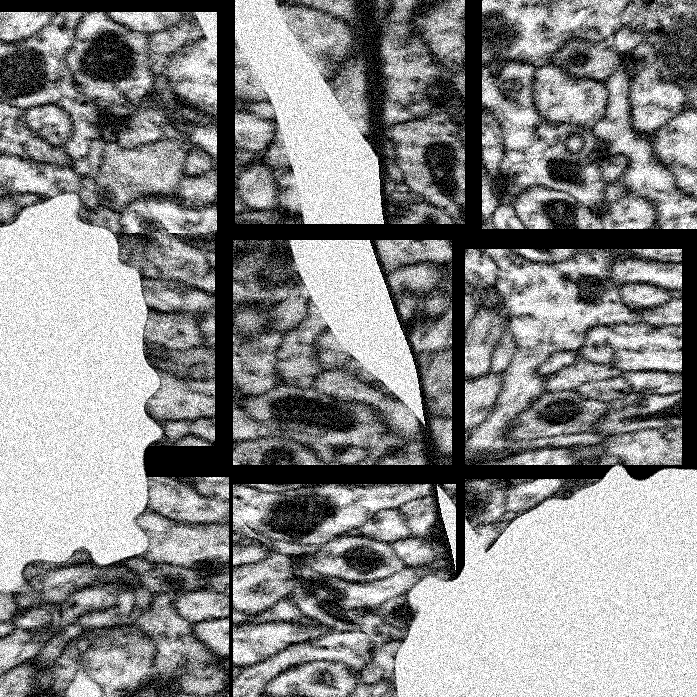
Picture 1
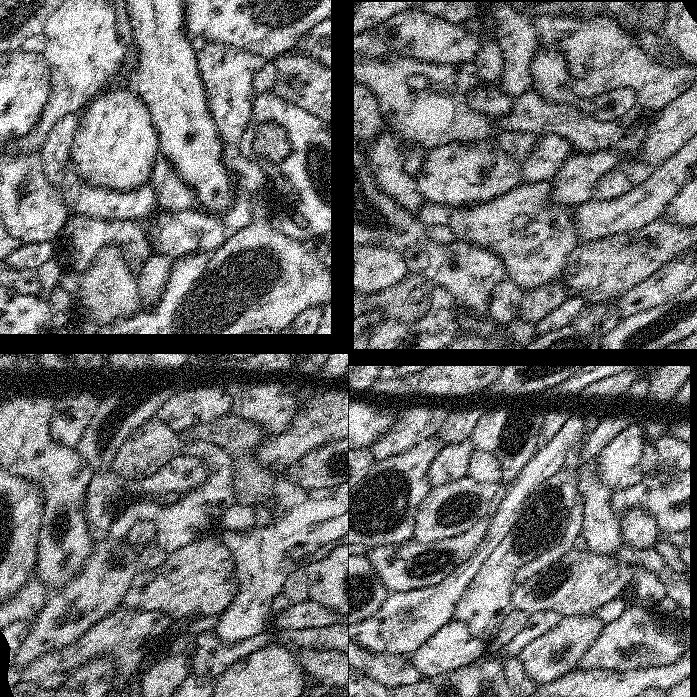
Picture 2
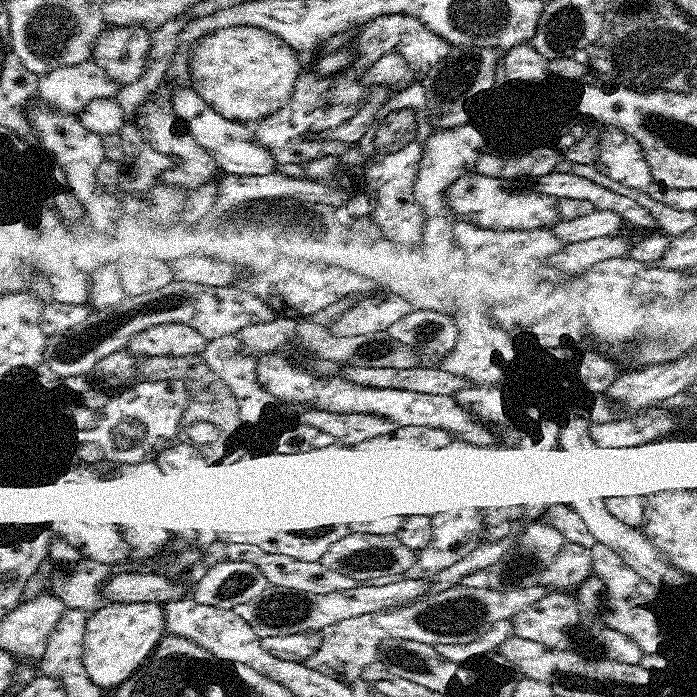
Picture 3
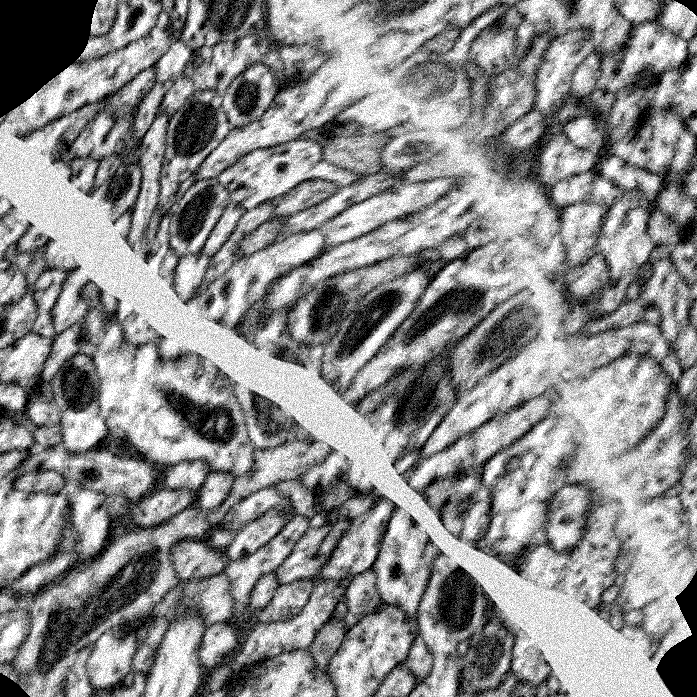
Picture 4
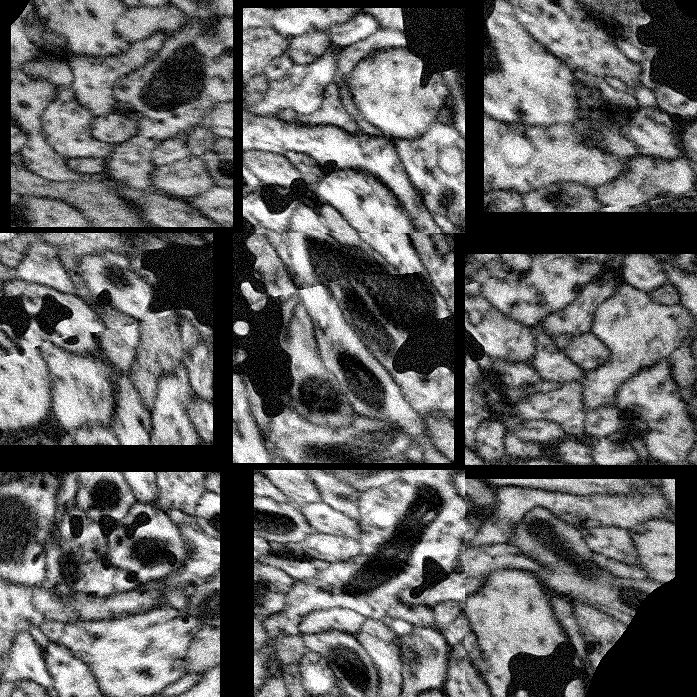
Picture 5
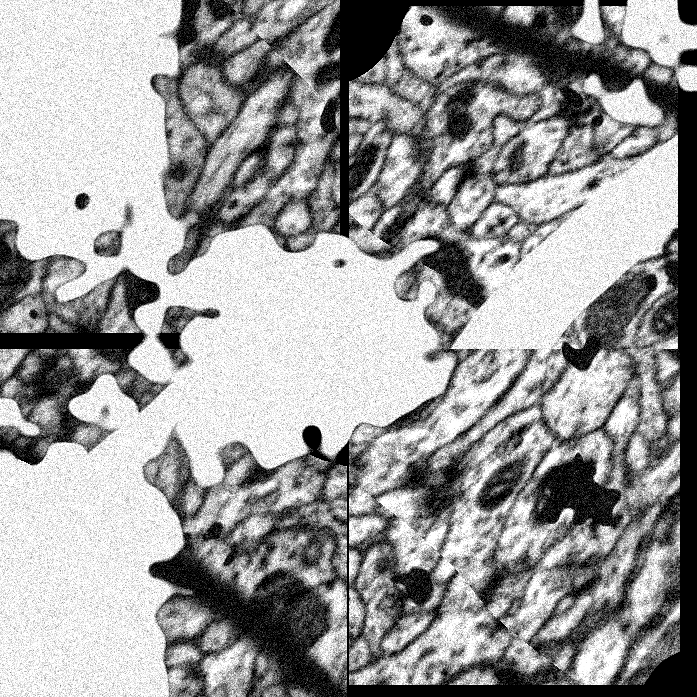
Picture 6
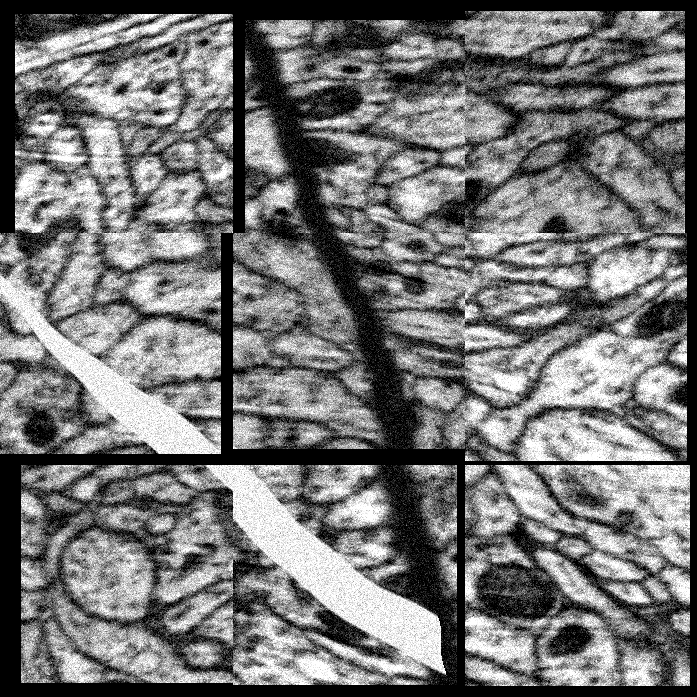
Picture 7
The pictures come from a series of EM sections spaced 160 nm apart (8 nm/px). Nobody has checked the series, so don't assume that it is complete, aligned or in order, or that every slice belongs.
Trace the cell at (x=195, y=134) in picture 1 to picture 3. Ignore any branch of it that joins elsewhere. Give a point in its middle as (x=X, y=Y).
(x=481, y=7)

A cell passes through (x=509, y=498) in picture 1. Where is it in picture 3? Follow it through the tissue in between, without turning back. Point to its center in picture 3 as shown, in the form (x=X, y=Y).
(x=573, y=527)

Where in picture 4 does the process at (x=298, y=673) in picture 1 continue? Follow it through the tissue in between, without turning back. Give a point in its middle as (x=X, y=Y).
(x=182, y=89)

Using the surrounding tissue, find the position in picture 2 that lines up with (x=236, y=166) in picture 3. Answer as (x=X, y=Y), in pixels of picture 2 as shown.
(x=167, y=252)

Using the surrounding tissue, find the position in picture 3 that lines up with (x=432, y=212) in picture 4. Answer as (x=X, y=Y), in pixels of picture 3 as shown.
(x=254, y=373)

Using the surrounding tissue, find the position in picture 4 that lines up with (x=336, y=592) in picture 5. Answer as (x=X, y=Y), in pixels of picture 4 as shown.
(x=83, y=307)

